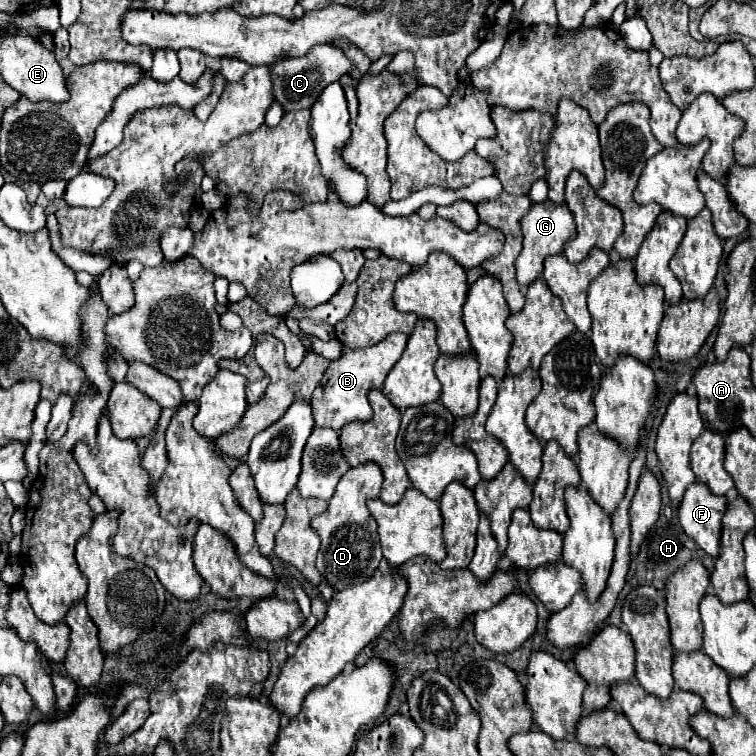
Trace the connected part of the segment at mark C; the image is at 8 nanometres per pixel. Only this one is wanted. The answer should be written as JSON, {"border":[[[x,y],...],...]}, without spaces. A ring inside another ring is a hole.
{"border":[[[322,45],[314,47],[306,53],[306,57],[298,59],[282,59],[282,63],[274,63],[274,95],[276,101],[282,103],[284,111],[298,111],[298,109],[310,109],[322,89],[330,85],[332,81],[338,81],[344,73],[356,69],[356,63],[346,57],[344,49],[336,45]]]}

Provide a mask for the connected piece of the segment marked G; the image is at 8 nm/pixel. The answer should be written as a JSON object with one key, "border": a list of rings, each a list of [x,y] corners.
{"border":[[[546,201],[546,203],[534,203],[530,207],[530,211],[522,217],[520,225],[522,225],[522,233],[524,233],[524,249],[516,263],[516,277],[518,277],[522,291],[526,291],[526,287],[542,275],[544,259],[548,255],[560,255],[564,251],[564,245],[576,237],[576,223],[574,223],[574,215],[566,207],[566,203],[554,205],[554,203]]]}

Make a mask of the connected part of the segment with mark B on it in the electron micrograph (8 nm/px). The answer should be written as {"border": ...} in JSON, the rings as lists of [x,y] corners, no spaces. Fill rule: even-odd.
{"border":[[[394,333],[394,335],[388,335],[386,339],[382,339],[382,343],[376,343],[372,347],[364,347],[358,351],[350,351],[344,347],[342,357],[330,363],[324,383],[312,395],[314,423],[318,427],[332,427],[332,429],[340,431],[346,423],[370,421],[372,407],[368,401],[368,391],[382,387],[388,371],[402,357],[406,343],[408,343],[408,335]]]}

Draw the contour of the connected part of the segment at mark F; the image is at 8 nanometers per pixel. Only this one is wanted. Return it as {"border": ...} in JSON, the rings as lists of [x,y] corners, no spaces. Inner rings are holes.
{"border":[[[692,483],[680,503],[680,525],[682,529],[712,557],[720,555],[720,537],[722,537],[722,517],[728,511],[728,499],[718,497],[704,483]]]}

